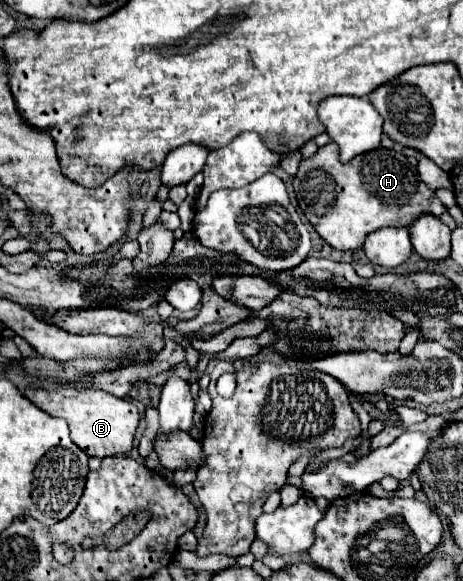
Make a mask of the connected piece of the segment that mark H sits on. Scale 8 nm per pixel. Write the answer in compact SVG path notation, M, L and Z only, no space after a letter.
M330 142L312 158L302 160L294 176L294 190L308 222L336 250L360 248L366 234L378 228L408 228L422 214L440 216L446 212L434 190L420 180L416 166L402 152L382 146L342 164L338 144Z

